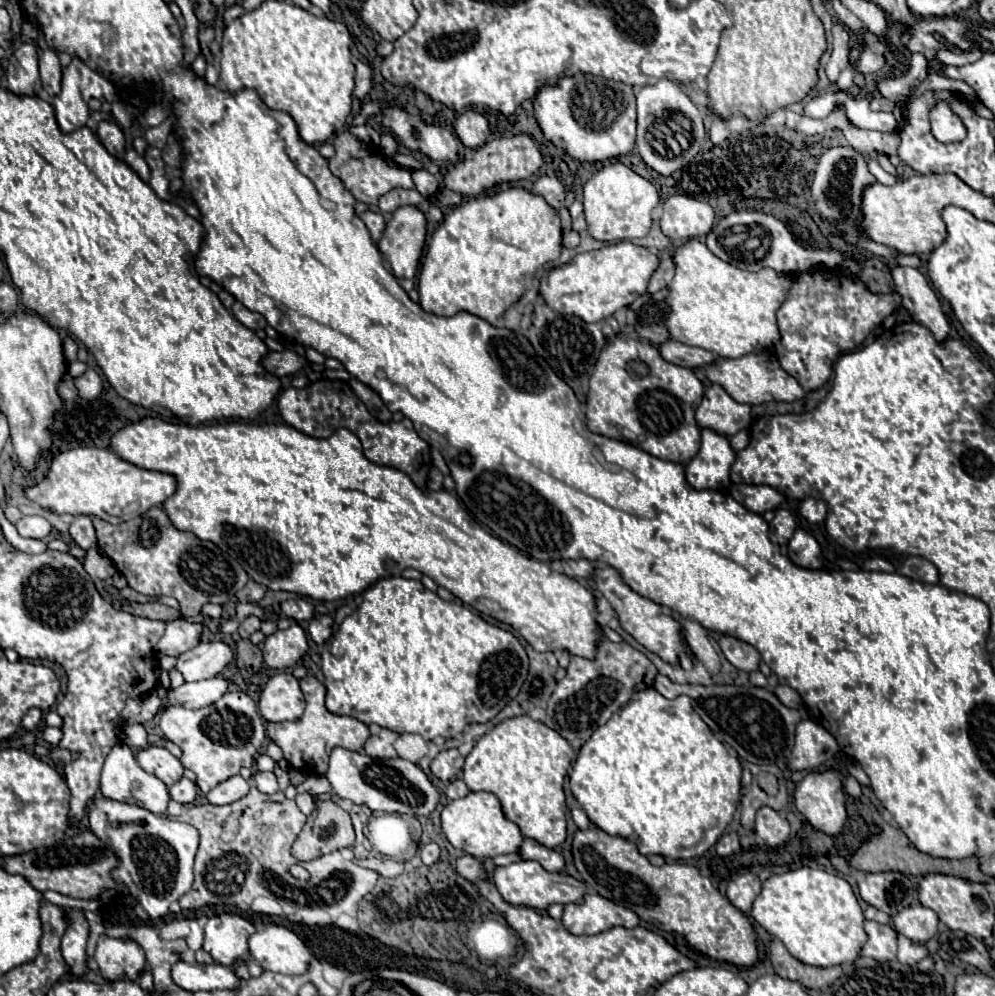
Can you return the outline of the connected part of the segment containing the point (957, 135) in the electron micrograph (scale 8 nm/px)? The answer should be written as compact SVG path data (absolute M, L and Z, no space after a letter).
M939 100L931 112L929 112L929 120L931 120L931 134L947 144L947 142L959 142L967 136L967 128L961 122L961 118L953 112L951 104L947 100Z

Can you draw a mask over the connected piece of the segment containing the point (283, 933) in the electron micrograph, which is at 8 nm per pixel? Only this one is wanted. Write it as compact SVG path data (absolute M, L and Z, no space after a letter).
M267 926L263 932L255 932L249 938L249 950L253 960L261 966L261 968L269 968L271 972L279 972L279 974L289 974L289 976L299 976L305 974L309 968L309 962L313 960L313 952L309 950L309 946L305 946L305 942L293 934L291 930L283 928L283 926Z

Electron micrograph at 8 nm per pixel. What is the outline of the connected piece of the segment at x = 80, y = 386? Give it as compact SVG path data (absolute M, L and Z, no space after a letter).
M87 370L83 376L75 378L75 386L79 390L79 396L81 398L97 398L103 390L103 382L101 382L101 376L95 372L95 370Z

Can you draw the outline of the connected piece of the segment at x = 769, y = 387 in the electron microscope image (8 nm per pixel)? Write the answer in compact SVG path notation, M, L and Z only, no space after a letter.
M747 354L741 358L721 358L715 364L703 368L703 372L707 374L707 378L715 384L721 384L737 402L743 404L763 404L763 402L793 402L793 400L801 400L805 398L805 388L801 388L801 384L787 374L779 360L773 354Z

